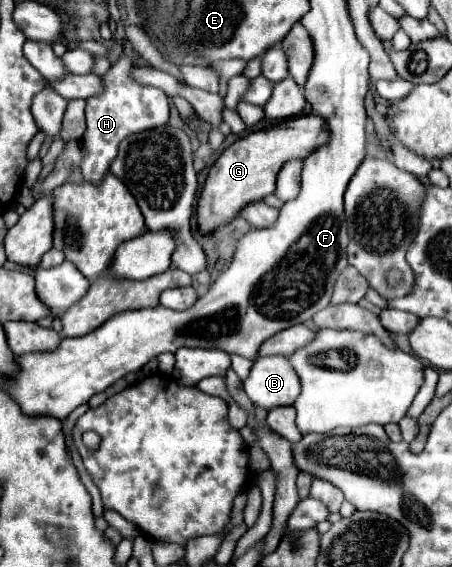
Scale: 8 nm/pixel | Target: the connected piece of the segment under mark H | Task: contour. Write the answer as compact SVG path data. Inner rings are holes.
M122 55L108 73L102 75L104 81L104 93L100 97L90 97L86 101L86 133L82 135L82 147L84 147L84 159L82 159L82 175L88 183L98 185L102 183L104 175L110 171L110 163L116 159L118 145L124 141L124 137L130 137L132 133L140 133L146 129L154 129L158 125L168 123L170 105L168 97L162 89L140 85L132 77L132 61L130 57Z

